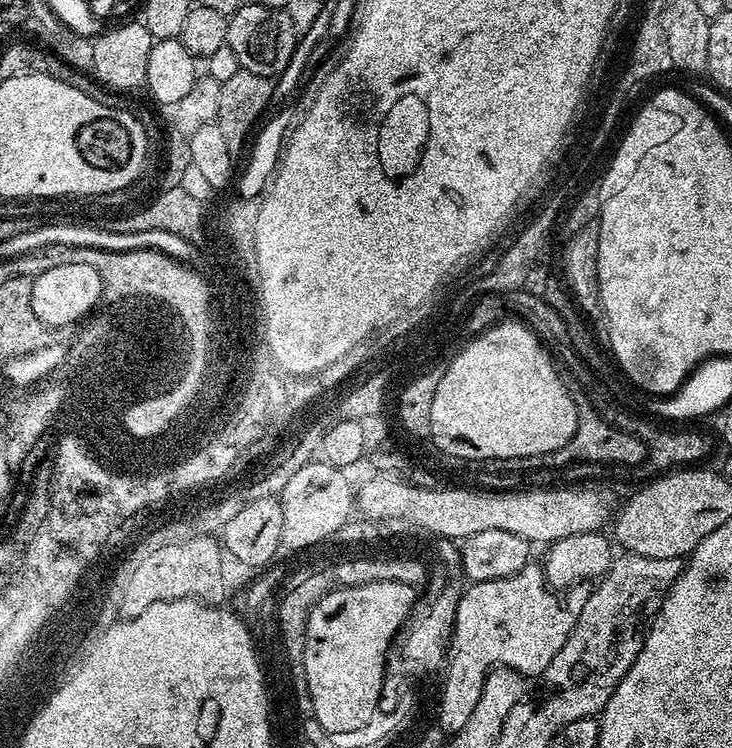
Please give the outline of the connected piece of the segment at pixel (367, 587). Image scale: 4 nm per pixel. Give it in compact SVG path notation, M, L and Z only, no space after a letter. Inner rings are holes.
M372 581L364 585L337 587L321 597L305 626L304 668L313 712L318 722L332 731L358 731L374 720L380 704L380 691L386 688L385 663L396 632L418 601L415 587L394 581Z

